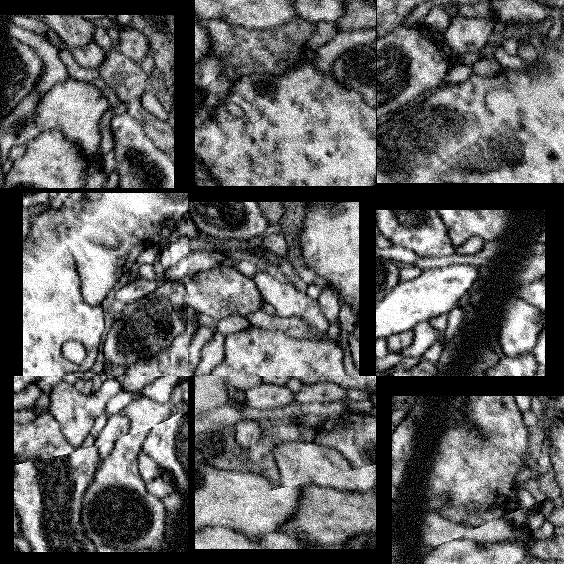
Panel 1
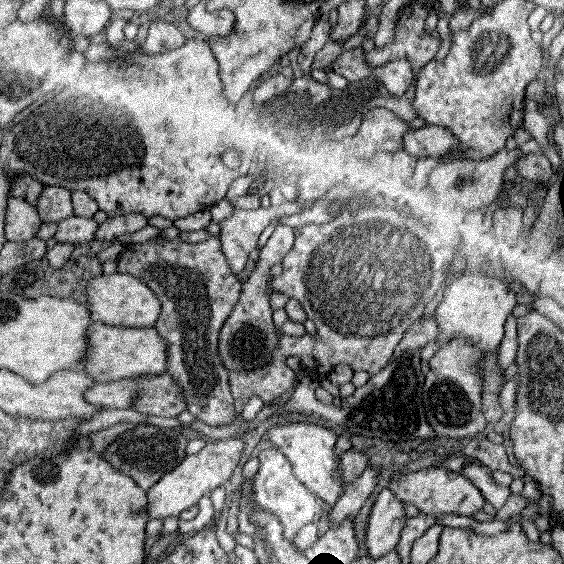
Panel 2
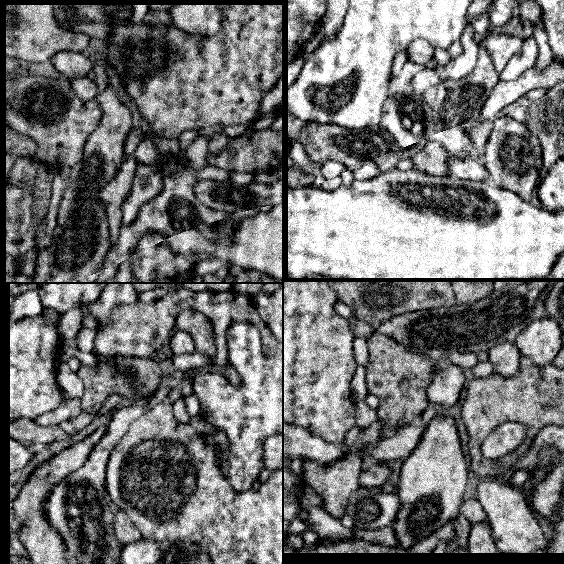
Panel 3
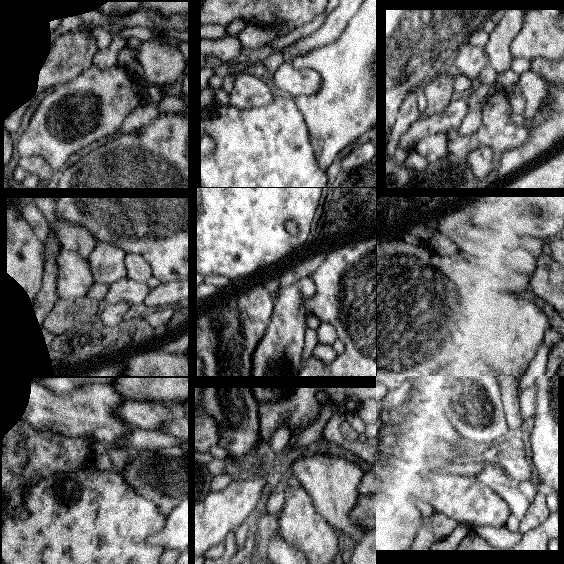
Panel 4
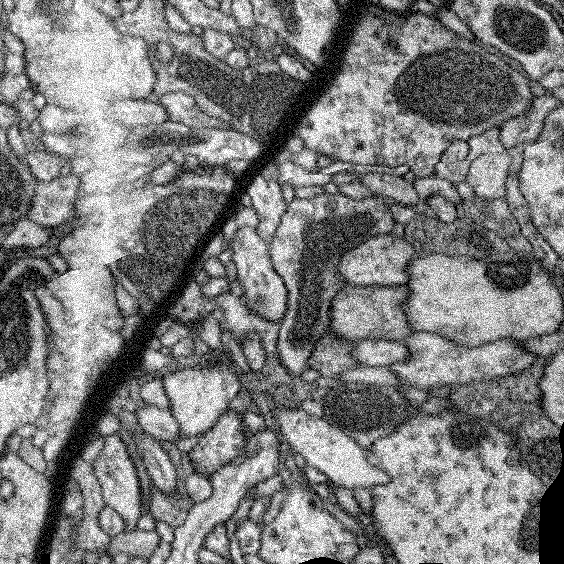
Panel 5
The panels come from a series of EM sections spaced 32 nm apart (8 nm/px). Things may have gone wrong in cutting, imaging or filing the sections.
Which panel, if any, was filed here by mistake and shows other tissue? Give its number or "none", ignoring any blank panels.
3

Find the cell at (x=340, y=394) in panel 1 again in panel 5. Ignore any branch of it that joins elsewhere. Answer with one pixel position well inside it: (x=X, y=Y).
(x=393, y=188)

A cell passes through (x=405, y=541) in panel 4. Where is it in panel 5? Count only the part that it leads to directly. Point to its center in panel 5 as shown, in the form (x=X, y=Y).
(x=114, y=470)

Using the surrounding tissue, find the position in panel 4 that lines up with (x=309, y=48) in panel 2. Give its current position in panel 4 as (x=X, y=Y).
(x=395, y=129)

